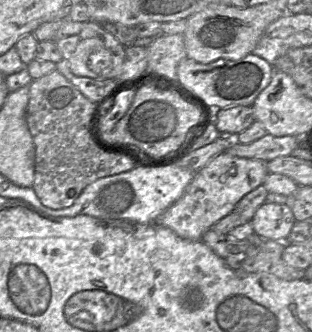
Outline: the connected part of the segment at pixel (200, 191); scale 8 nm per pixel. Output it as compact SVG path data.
M226 151L218 154L195 173L183 195L151 223L169 228L185 240L201 240L215 223L234 210L246 194L263 185L269 174L267 163L260 159L233 156Z

